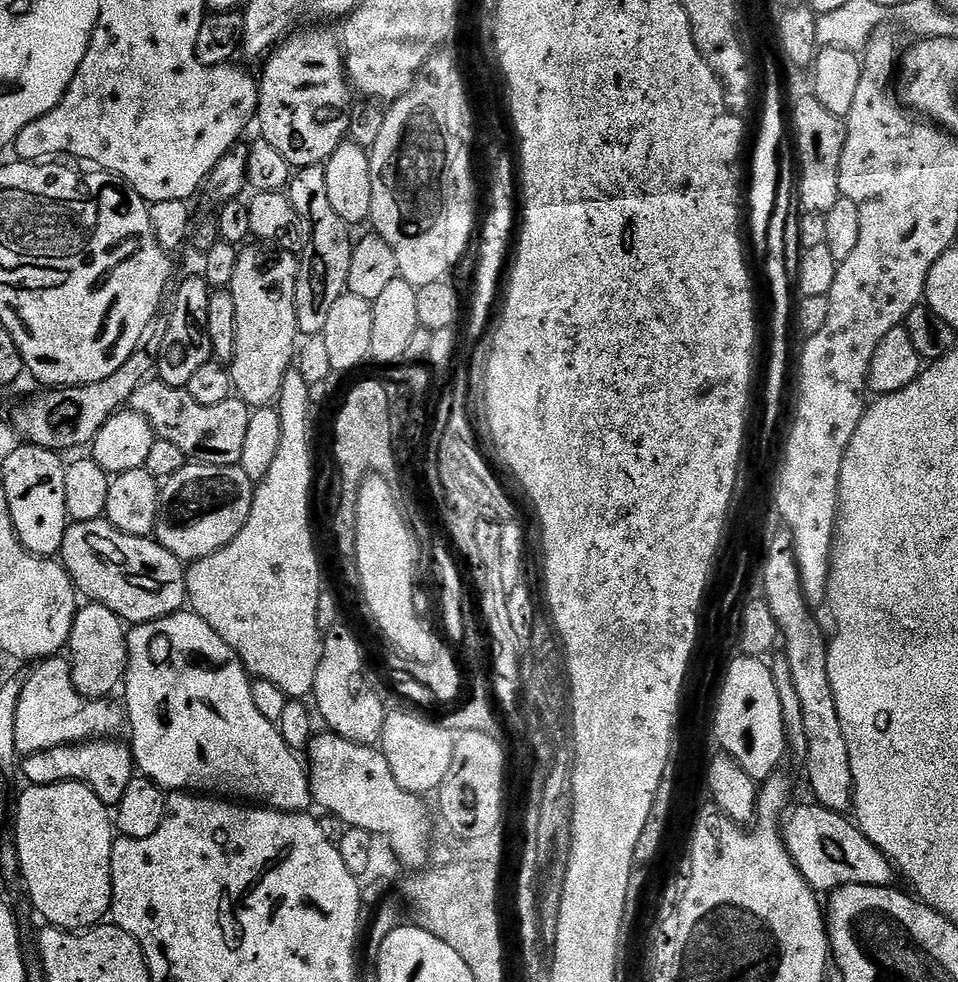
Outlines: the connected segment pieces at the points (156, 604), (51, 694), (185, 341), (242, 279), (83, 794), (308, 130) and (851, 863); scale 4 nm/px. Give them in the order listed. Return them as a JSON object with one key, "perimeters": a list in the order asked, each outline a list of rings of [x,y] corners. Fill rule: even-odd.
{"perimeters":[[[[107,519],[69,523],[58,556],[72,576],[72,583],[83,595],[84,592],[88,595],[87,599],[91,603],[114,610],[114,614],[118,614],[129,625],[162,620],[181,611],[188,604],[188,574],[180,559],[161,544],[157,544],[155,539],[126,534],[109,524]]],[[[63,655],[39,661],[33,668],[36,669],[33,670],[32,677],[24,680],[22,698],[18,698],[18,718],[16,719],[14,738],[18,741],[21,757],[67,744],[82,744],[97,738],[116,738],[121,735],[120,731],[125,731],[125,709],[119,703],[116,705],[115,699],[112,698],[88,700],[82,694],[78,694],[72,681],[71,663]]],[[[196,274],[196,276],[184,279],[176,292],[156,367],[159,379],[164,380],[170,386],[187,387],[195,371],[213,357],[212,343],[209,338],[209,322],[207,321],[207,307],[211,291],[211,287],[203,275]]],[[[252,242],[239,249],[230,285],[238,313],[238,338],[230,371],[235,395],[249,406],[271,405],[279,397],[282,382],[293,367],[298,341],[297,271],[297,253],[283,246]]],[[[63,780],[50,786],[33,784],[25,787],[25,789],[25,792],[20,796],[20,801],[16,804],[16,812],[14,808],[14,820],[16,816],[16,837],[14,837],[14,843],[16,845],[16,853],[18,854],[18,862],[20,863],[18,876],[19,879],[24,879],[24,884],[28,887],[28,896],[32,899],[33,906],[40,911],[40,916],[44,919],[43,923],[45,925],[61,929],[65,932],[83,932],[89,928],[97,927],[112,911],[112,842],[114,839],[114,820],[110,815],[109,805],[103,804],[98,798],[98,794],[94,794],[94,790],[90,790],[90,786],[79,784],[77,780]]],[[[328,28],[300,31],[293,31],[267,53],[264,69],[258,72],[259,135],[297,169],[323,165],[332,157],[349,135],[348,118],[354,100],[337,33],[335,36]],[[331,120],[332,128],[327,128]]],[[[816,802],[809,803],[801,808],[793,807],[787,813],[782,835],[790,858],[810,887],[820,894],[831,894],[851,884],[889,887],[893,883],[894,865],[885,858],[882,850],[878,850],[878,846],[874,846],[874,842],[870,842],[870,838],[866,838],[845,813],[821,807]]]]}

